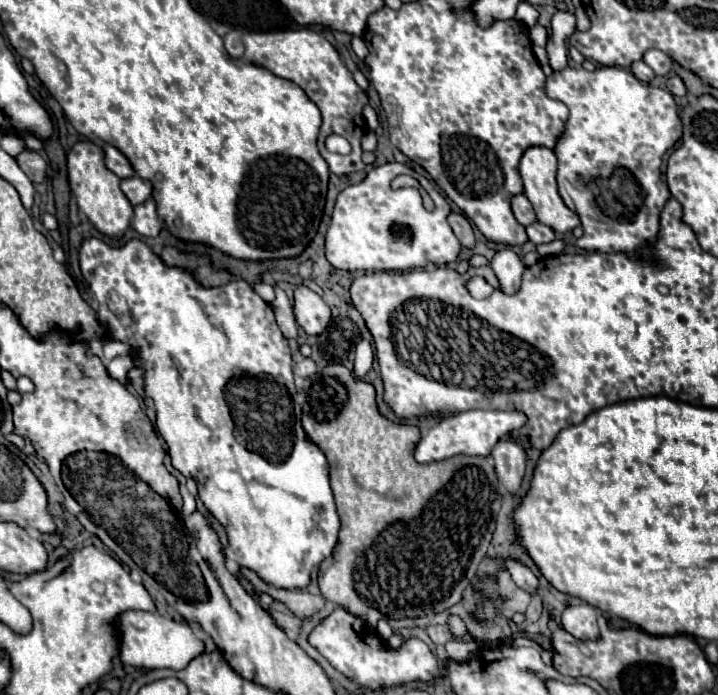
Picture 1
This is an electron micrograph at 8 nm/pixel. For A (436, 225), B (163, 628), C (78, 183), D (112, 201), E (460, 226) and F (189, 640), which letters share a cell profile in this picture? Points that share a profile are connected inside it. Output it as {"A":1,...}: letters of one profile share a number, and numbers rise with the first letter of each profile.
{"A":1,"B":2,"C":3,"D":3,"E":4,"F":2}

